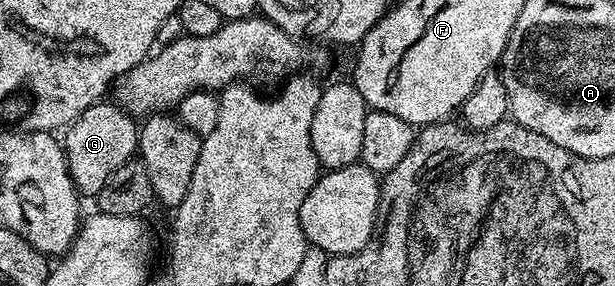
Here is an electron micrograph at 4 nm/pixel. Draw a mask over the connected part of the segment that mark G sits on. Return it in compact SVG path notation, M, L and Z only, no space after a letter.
M97 103L82 111L82 115L67 126L63 134L65 137L62 137L68 173L76 184L76 192L88 199L95 198L96 193L102 191L106 179L110 179L110 175L114 175L122 163L133 160L138 153L137 122L132 122L135 120L118 105L104 104Z

